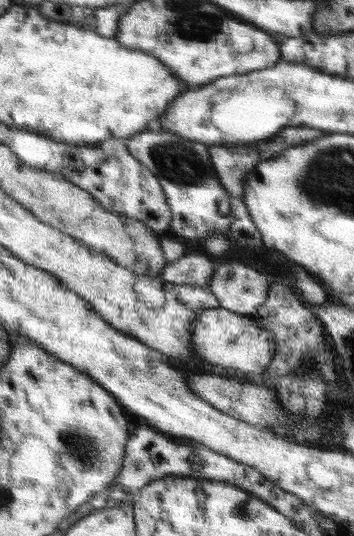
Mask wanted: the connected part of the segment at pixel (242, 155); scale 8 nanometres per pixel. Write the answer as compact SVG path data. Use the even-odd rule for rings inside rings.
M287 126L275 134L271 139L260 140L251 142L249 144L229 144L229 145L207 145L207 152L209 153L211 162L213 163L213 169L215 174L222 183L222 188L226 190L228 196L234 198L243 199L244 197L244 185L246 185L246 179L248 179L248 173L259 161L267 160L268 158L276 157L280 155L282 151L290 149L292 146L302 145L308 141L314 141L318 137L326 135L326 131L320 131L320 129L310 129L306 126Z

